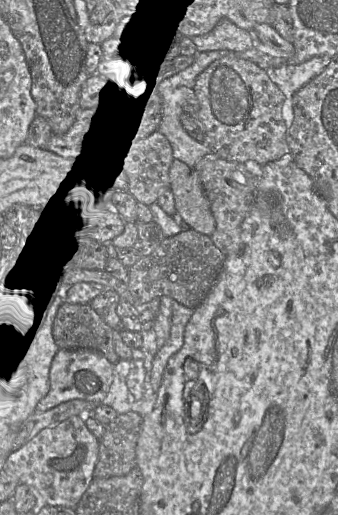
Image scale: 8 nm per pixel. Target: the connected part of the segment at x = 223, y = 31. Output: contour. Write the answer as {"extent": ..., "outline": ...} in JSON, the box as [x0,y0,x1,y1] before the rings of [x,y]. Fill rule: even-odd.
{"extent":[191,19,254,54],"outline":[[[222,19],[209,33],[191,38],[195,52],[227,51],[250,54],[254,47],[252,31],[239,28],[228,19]]]}

